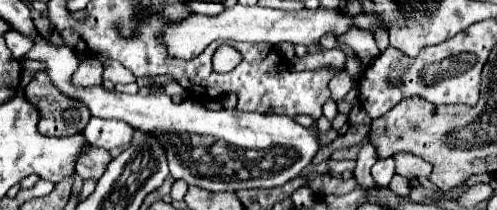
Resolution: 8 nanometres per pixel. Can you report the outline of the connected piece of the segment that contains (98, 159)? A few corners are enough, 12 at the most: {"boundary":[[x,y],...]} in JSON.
{"boundary":[[85,148],[77,176],[99,180],[111,162],[103,148]]}

